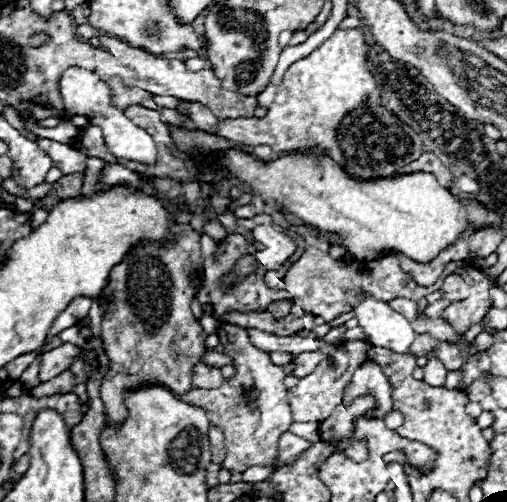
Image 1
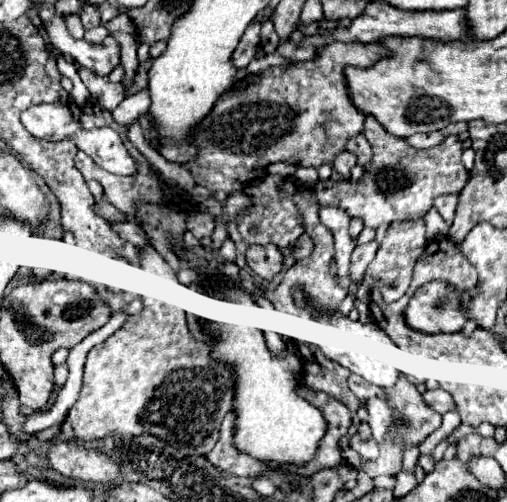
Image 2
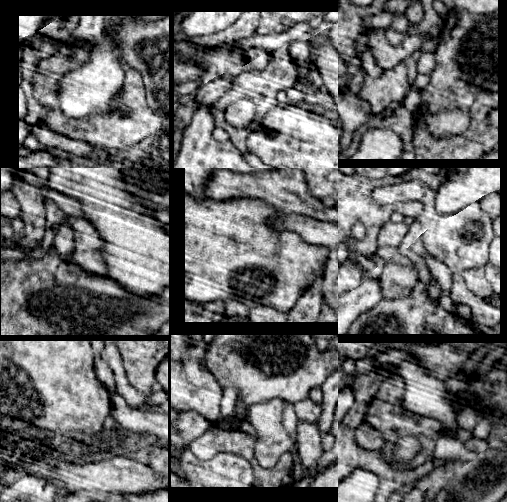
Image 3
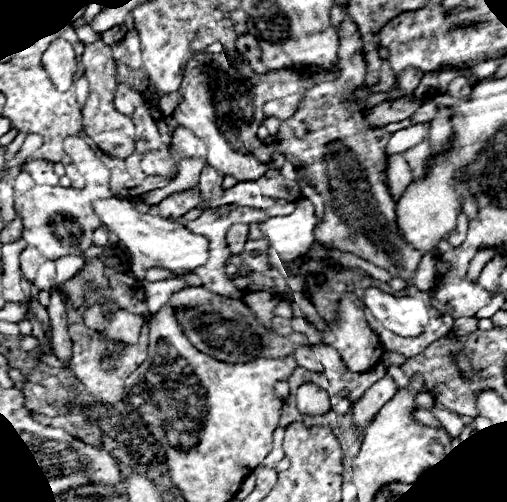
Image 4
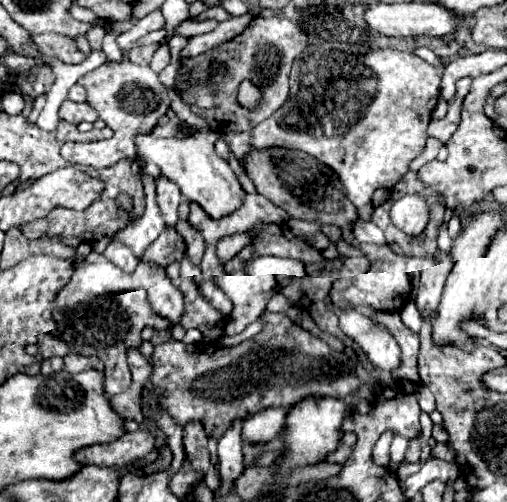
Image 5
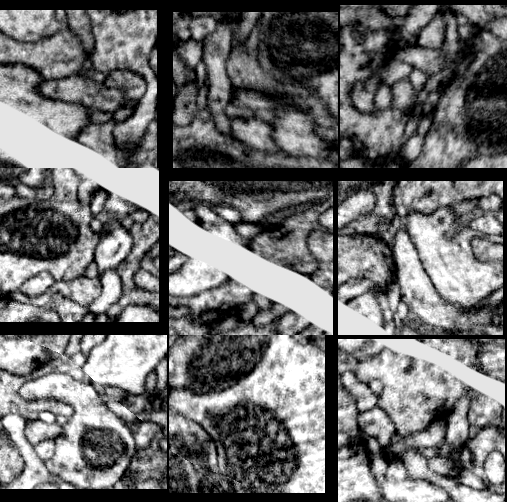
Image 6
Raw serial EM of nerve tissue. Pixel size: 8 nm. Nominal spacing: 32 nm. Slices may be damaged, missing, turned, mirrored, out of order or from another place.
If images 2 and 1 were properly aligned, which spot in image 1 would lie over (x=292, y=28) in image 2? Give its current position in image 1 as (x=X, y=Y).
(x=76, y=360)

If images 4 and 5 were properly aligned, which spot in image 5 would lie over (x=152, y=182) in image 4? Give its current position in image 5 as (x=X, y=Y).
(x=137, y=192)

